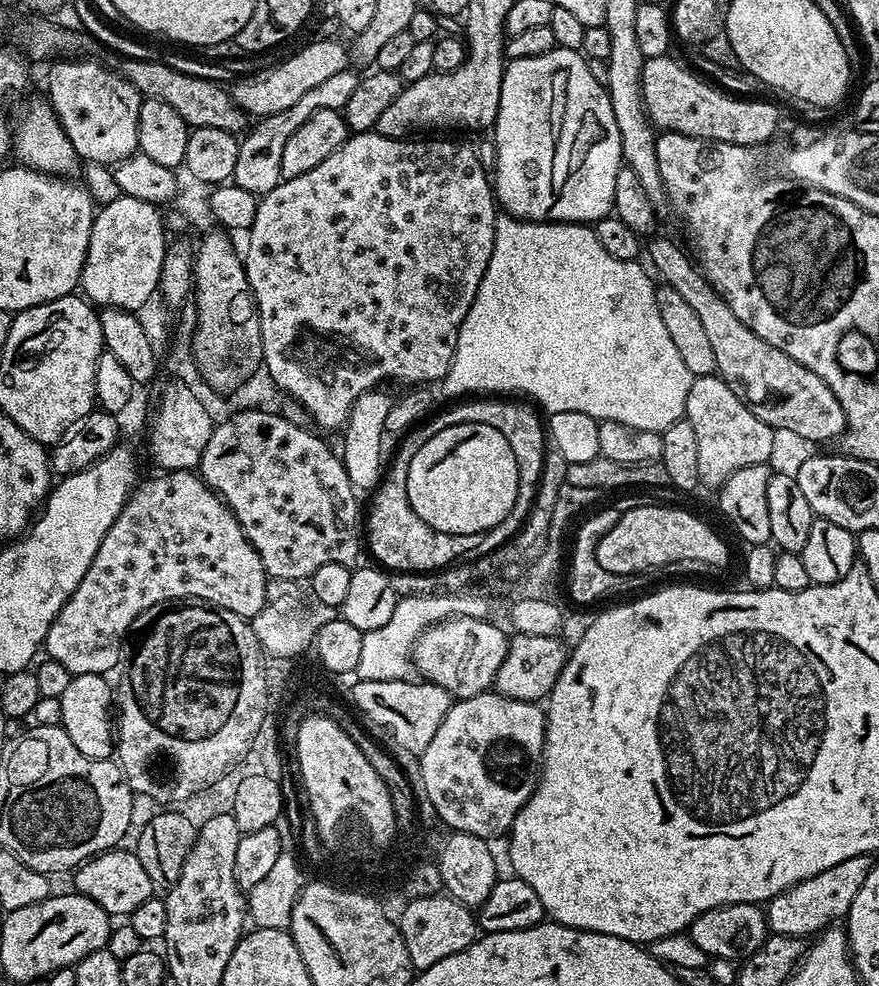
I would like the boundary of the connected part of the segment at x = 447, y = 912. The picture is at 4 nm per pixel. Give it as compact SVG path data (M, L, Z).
M439 894L430 897L418 897L404 904L404 913L398 916L398 927L404 935L406 950L412 959L413 969L423 970L442 962L442 958L450 958L450 954L458 954L471 946L473 940L478 936L478 920L473 909L467 908L459 900L448 894Z

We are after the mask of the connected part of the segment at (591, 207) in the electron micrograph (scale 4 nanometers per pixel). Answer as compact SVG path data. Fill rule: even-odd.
M556 46L551 51L539 54L524 54L521 60L511 61L506 75L501 82L500 109L496 115L494 133L496 132L496 176L494 172L494 196L499 207L509 216L515 216L518 220L533 224L547 224L559 222L561 224L584 224L603 220L613 211L616 195L614 186L618 180L618 174L624 164L624 151L622 150L622 138L618 130L618 122L614 120L614 106L612 97L603 79L600 80L592 73L593 65L586 59L583 51Z

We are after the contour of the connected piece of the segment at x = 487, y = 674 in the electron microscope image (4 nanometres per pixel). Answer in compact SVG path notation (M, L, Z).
M491 619L459 621L460 629L456 636L452 632L432 632L429 636L421 635L415 641L414 664L421 672L421 677L427 678L431 683L442 686L456 700L474 698L479 692L491 687L491 680L499 675L504 661L509 639L498 625L492 624Z

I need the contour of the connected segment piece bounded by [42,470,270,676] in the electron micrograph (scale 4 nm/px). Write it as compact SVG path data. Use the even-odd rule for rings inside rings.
M172 470L167 474L156 474L153 480L148 480L144 485L141 483L124 501L123 507L117 513L115 520L109 525L106 534L102 538L86 574L78 582L77 586L68 596L68 601L60 608L60 613L56 615L56 620L48 628L47 636L43 637L42 644L48 647L47 655L53 660L60 661L65 670L77 676L98 672L108 674L108 671L120 660L120 647L124 644L124 635L132 628L132 623L143 614L147 608L152 608L155 604L164 604L167 600L172 602L207 602L209 605L225 608L234 614L245 618L257 617L269 603L268 599L268 579L269 573L264 567L262 558L257 552L257 545L244 533L241 521L234 515L227 503L203 479L192 470Z

